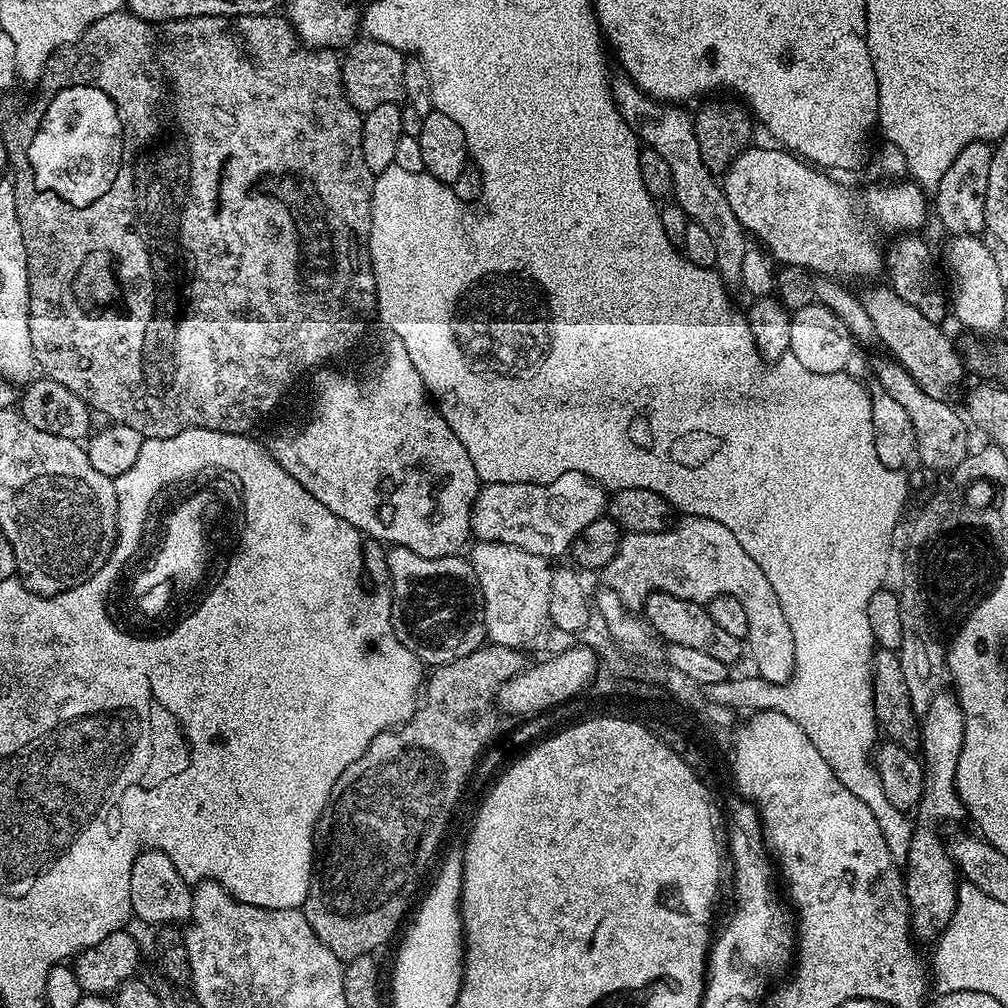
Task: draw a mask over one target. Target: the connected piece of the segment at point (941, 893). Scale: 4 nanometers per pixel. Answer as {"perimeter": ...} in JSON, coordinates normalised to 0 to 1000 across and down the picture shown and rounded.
{"perimeter":[[[930,686],[920,705],[915,708],[913,720],[913,740],[917,763],[917,783],[911,799],[913,813],[905,823],[903,843],[899,860],[896,862],[897,886],[901,888],[903,921],[908,932],[928,934],[936,925],[948,902],[950,862],[944,854],[944,846],[936,833],[921,817],[948,817],[957,813],[956,797],[950,788],[948,769],[950,768],[950,748],[954,748],[954,732],[958,716],[954,700],[943,686]]]}

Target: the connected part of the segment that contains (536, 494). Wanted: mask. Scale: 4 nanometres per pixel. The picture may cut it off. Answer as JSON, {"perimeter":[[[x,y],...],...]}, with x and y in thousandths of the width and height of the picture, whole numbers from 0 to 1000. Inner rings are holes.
{"perimeter":[[[563,468],[545,480],[494,478],[480,480],[468,499],[467,531],[473,537],[498,538],[514,542],[541,554],[556,552],[594,512],[601,508],[601,488],[576,468]]]}

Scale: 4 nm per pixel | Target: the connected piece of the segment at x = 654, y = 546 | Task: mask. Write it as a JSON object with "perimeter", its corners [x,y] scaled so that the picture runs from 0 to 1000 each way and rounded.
{"perimeter":[[[684,511],[675,515],[679,516],[672,520],[670,517],[656,528],[625,528],[616,531],[609,554],[605,554],[605,558],[597,565],[597,572],[603,578],[600,580],[613,588],[615,596],[627,605],[634,604],[644,589],[650,586],[701,600],[706,595],[706,589],[685,587],[718,583],[722,581],[718,579],[718,573],[726,573],[732,563],[732,571],[736,573],[734,577],[738,581],[736,585],[740,589],[746,589],[746,595],[742,595],[742,599],[756,597],[756,601],[740,601],[740,613],[744,613],[740,639],[745,651],[752,655],[755,666],[753,674],[759,679],[782,678],[788,665],[788,629],[784,629],[784,617],[780,617],[780,609],[776,609],[776,601],[772,597],[772,589],[768,589],[768,581],[764,581],[756,564],[740,550],[732,534],[728,534],[728,530],[724,530],[724,526],[716,522],[716,518]]]}

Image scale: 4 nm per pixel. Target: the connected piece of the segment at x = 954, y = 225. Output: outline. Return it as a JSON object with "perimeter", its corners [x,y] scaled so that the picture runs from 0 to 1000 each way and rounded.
{"perimeter":[[[980,141],[958,145],[942,161],[942,169],[935,173],[935,181],[927,188],[927,214],[944,234],[969,234],[977,229],[976,205],[978,204],[979,175],[982,173],[985,144]]]}

